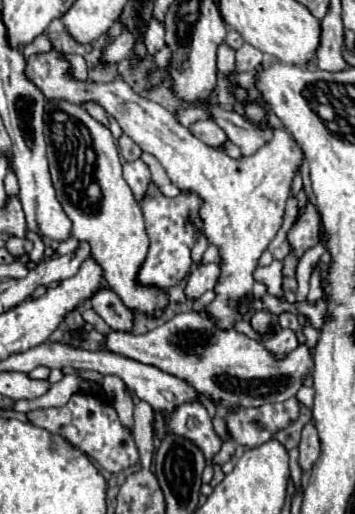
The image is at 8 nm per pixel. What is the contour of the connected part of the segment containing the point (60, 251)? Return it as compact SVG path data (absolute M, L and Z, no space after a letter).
M69 237L69 239L65 239L65 241L63 241L63 243L61 243L61 245L55 249L55 253L53 253L53 255L49 255L49 257L43 257L43 259L41 259L41 263L43 263L43 261L49 261L49 259L55 259L57 255L61 257L61 255L73 253L73 251L77 249L77 245L79 245L79 241L77 241L75 237Z

